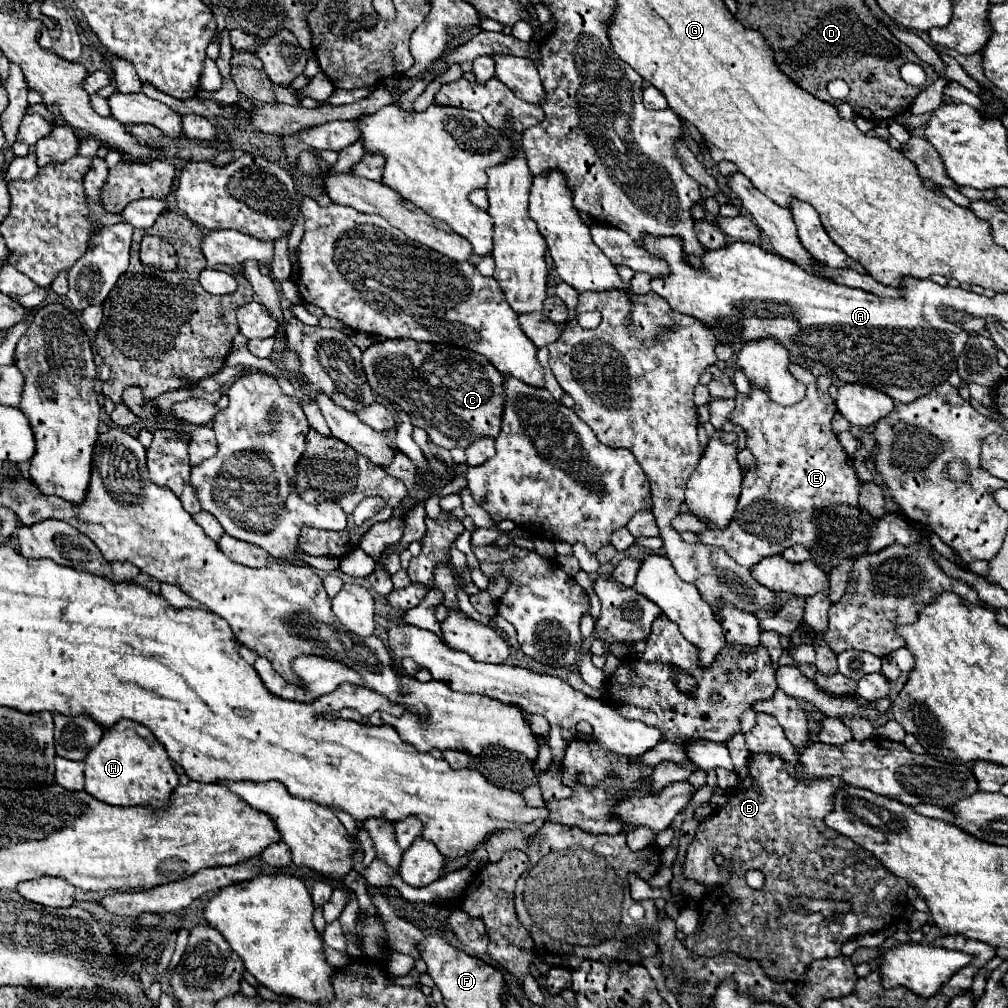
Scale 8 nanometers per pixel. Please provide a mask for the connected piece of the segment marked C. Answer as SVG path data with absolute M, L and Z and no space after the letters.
M394 339L374 343L362 353L362 365L372 391L408 413L414 427L426 429L432 443L452 449L468 447L474 439L500 433L502 373L482 355L456 345Z

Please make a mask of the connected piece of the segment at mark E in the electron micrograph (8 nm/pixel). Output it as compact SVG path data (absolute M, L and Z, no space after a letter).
M790 363L790 371L798 381L806 385L806 397L792 407L782 407L778 403L772 403L770 397L760 389L752 389L750 395L742 395L742 393L736 395L736 409L730 413L728 419L744 427L748 435L748 449L754 453L756 465L748 469L744 475L742 493L736 505L736 517L732 519L732 525L728 525L728 529L706 529L697 533L698 542L722 547L738 565L748 569L756 565L760 559L782 553L786 547L792 547L796 543L816 553L820 531L814 525L814 513L826 505L838 505L838 503L858 505L860 481L852 467L852 459L844 453L842 445L838 443L830 427L830 421L836 413L834 401L830 399L828 393L820 393L816 389L816 377L808 369Z

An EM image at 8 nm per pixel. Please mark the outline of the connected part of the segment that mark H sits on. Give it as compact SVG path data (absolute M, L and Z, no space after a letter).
M120 719L116 725L108 727L100 743L94 745L84 759L84 789L108 805L168 805L170 793L178 785L178 773L164 745L160 745L156 737L150 737L152 731L128 719Z

